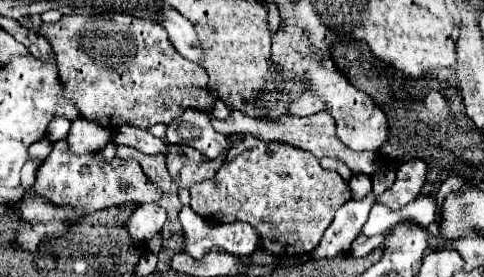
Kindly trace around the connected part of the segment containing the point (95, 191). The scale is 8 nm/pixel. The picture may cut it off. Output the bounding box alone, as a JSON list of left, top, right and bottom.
[17,140,161,252]

